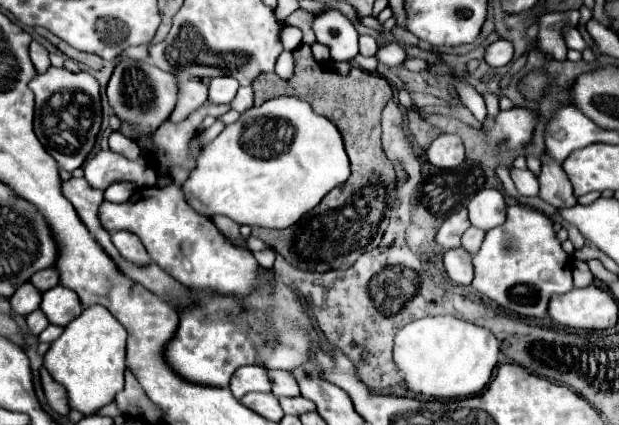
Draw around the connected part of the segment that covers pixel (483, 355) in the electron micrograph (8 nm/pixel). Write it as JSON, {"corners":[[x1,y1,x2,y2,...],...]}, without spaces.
{"corners":[[452,315,412,321,402,327,394,339,394,361,408,389,434,399,478,395,488,385,498,355,500,343,490,329]]}

